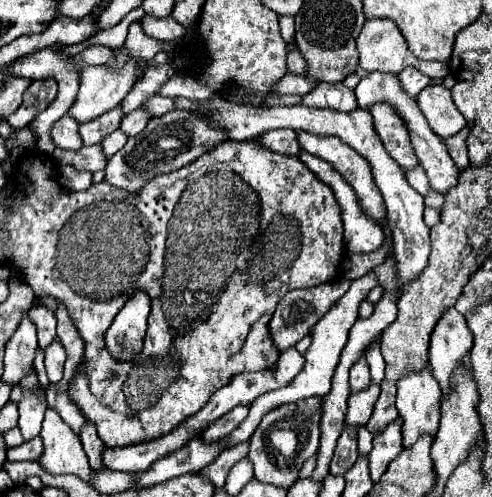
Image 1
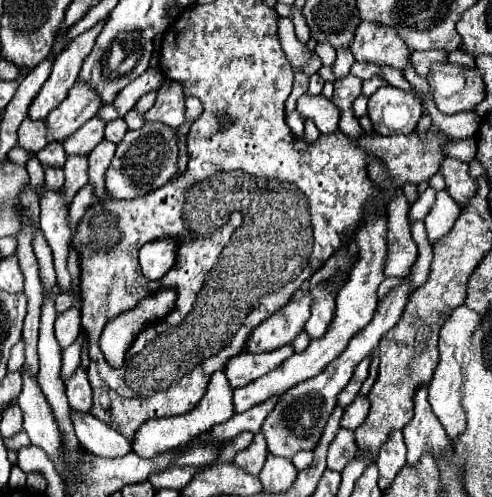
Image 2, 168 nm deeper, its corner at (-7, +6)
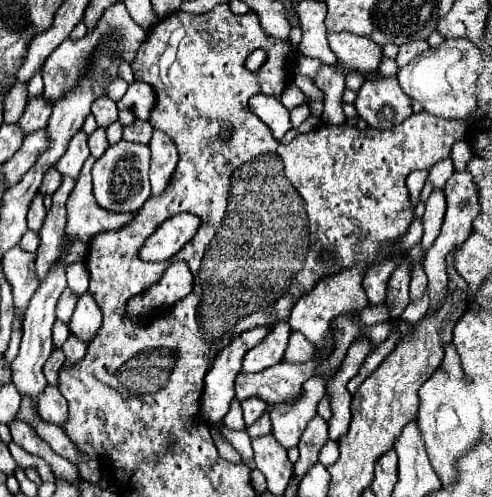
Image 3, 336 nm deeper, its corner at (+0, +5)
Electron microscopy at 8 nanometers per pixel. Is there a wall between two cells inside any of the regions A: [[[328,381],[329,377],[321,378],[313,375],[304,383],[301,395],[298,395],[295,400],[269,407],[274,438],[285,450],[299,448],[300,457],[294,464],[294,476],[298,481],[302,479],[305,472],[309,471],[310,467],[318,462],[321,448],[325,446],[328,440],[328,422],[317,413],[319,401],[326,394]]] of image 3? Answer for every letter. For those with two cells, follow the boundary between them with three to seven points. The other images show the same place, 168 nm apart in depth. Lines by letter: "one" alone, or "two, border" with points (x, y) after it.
A: two, border (318, 414), (302, 431), (298, 446)

